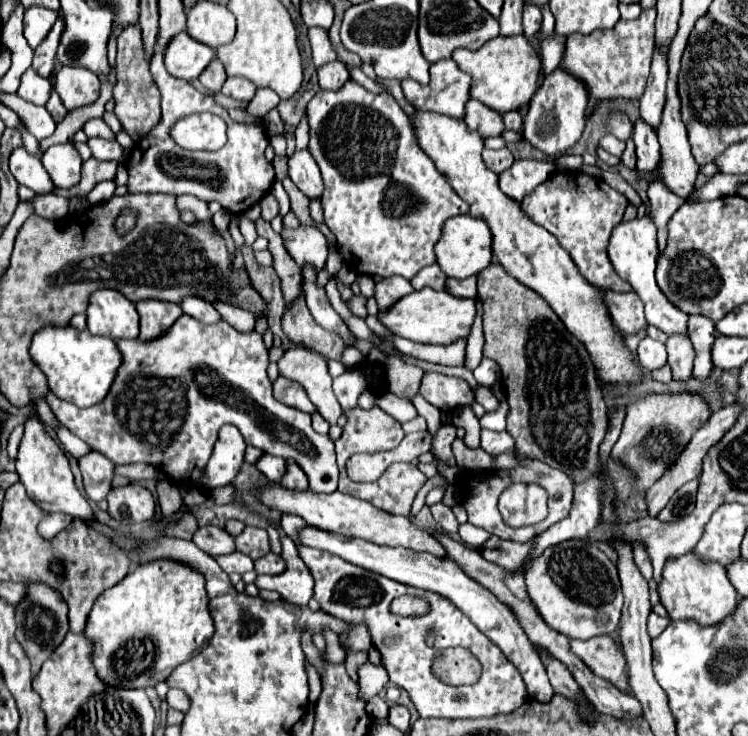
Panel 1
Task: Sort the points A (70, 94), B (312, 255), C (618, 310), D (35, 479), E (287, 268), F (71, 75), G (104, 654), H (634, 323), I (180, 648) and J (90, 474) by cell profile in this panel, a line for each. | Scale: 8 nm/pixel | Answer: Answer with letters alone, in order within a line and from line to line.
A F
B
C H
D
E
G I
J

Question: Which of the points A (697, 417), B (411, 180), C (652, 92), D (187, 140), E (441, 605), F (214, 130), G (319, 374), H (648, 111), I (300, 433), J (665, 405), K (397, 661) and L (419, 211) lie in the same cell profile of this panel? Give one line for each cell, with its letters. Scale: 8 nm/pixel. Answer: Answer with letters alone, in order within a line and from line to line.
A J
B L
C H
D F
E K
G
I

